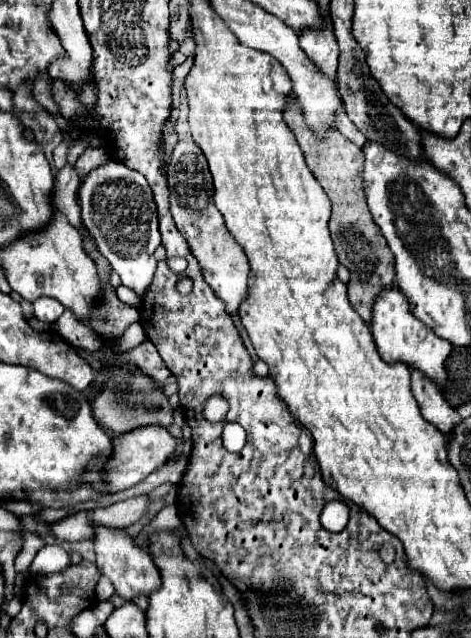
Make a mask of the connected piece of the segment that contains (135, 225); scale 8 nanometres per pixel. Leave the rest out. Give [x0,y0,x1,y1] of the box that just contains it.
[77,160,161,304]

